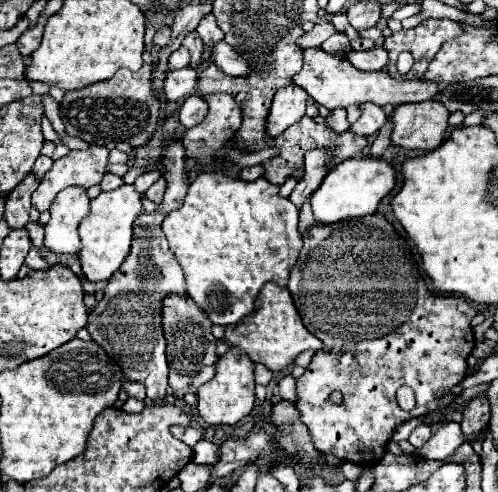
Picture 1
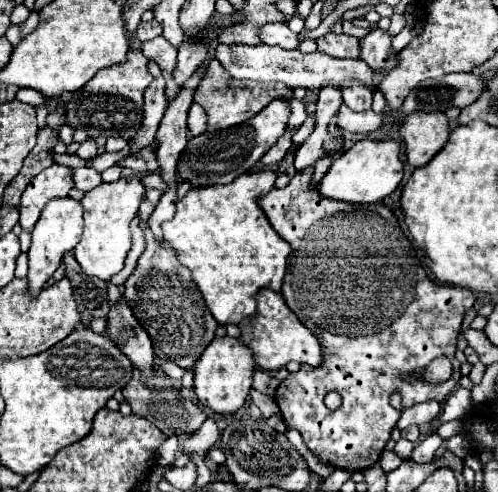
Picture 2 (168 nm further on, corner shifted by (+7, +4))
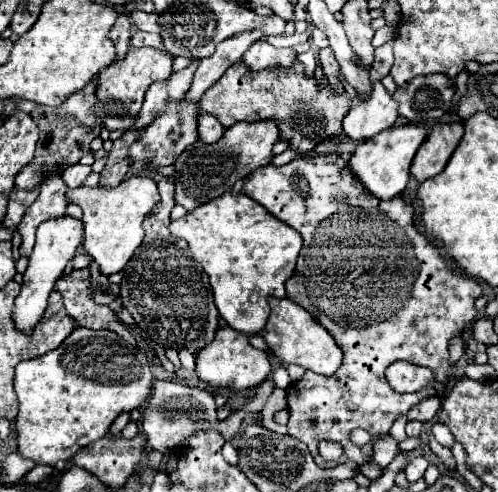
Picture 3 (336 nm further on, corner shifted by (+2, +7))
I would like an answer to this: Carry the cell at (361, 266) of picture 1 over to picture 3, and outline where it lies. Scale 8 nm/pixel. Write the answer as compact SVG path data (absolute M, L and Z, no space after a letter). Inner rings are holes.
M342 154L298 156L284 166L268 164L250 174L242 192L262 204L278 220L300 232L304 246L300 250L296 270L286 282L286 296L308 310L330 332L344 354L342 368L338 368L332 376L322 376L308 370L302 380L292 382L286 388L290 412L288 434L308 446L314 462L320 468L334 468L334 464L344 464L348 460L354 460L358 466L368 464L374 444L358 448L350 442L350 432L354 428L364 428L374 440L384 438L398 416L404 416L424 398L436 396L434 388L398 394L384 378L386 366L396 360L428 366L438 374L438 382L448 386L456 374L456 366L450 364L450 340L462 336L462 332L476 318L474 302L482 296L482 288L476 280L458 276L448 268L428 238L414 228L412 208L402 198L396 196L392 200L378 200L370 196L362 184L354 182L354 176L350 176L348 170L348 160ZM310 420L316 420L316 426L310 428ZM320 440L340 442L344 446L342 462L322 460L316 448Z

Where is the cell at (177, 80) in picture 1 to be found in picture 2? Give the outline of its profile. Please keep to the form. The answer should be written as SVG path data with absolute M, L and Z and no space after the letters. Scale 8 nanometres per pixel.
M163 35L153 41L143 41L141 53L147 55L147 59L155 61L163 71L169 71L169 73L173 73L177 65L177 47L171 47L171 43Z

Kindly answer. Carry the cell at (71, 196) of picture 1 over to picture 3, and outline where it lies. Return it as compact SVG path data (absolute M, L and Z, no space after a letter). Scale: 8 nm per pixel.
M60 216L60 218L46 220L38 228L36 244L34 244L34 250L30 254L28 268L24 272L22 292L18 294L18 298L14 302L14 312L12 312L14 322L18 324L20 330L32 332L32 328L38 324L38 320L42 318L42 314L46 310L48 294L52 292L56 280L62 276L66 264L74 258L78 246L82 244L82 238L84 238L84 224L82 224L82 220L72 218L72 216Z

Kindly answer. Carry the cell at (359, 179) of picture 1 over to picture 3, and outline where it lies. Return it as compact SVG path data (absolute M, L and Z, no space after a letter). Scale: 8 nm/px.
M394 126L390 130L382 130L374 138L368 138L358 144L354 154L350 156L350 172L352 176L376 198L394 198L400 194L410 180L410 164L418 150L418 146L426 138L426 128L418 126Z

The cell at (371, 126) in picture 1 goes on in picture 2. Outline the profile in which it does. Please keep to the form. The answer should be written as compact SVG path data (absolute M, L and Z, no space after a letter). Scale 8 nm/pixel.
M349 79L349 83L345 83L341 93L343 93L343 103L353 111L367 111L371 107L373 91L365 87L365 83L357 83L357 79Z

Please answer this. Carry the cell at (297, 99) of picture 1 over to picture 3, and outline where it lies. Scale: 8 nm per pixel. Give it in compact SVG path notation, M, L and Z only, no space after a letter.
M260 120L260 122L238 122L226 128L224 136L214 144L202 144L196 140L178 160L174 162L176 168L176 204L182 204L186 210L194 210L196 206L210 202L224 194L224 190L232 188L236 178L242 178L254 172L260 166L272 162L272 148L280 140L280 130L276 120Z

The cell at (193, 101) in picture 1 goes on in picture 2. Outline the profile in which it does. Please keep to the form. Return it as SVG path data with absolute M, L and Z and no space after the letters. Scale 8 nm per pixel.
M193 103L191 109L189 109L187 125L189 125L189 133L191 133L193 137L205 133L205 129L207 129L207 115L205 115L205 111L203 111L197 103Z

